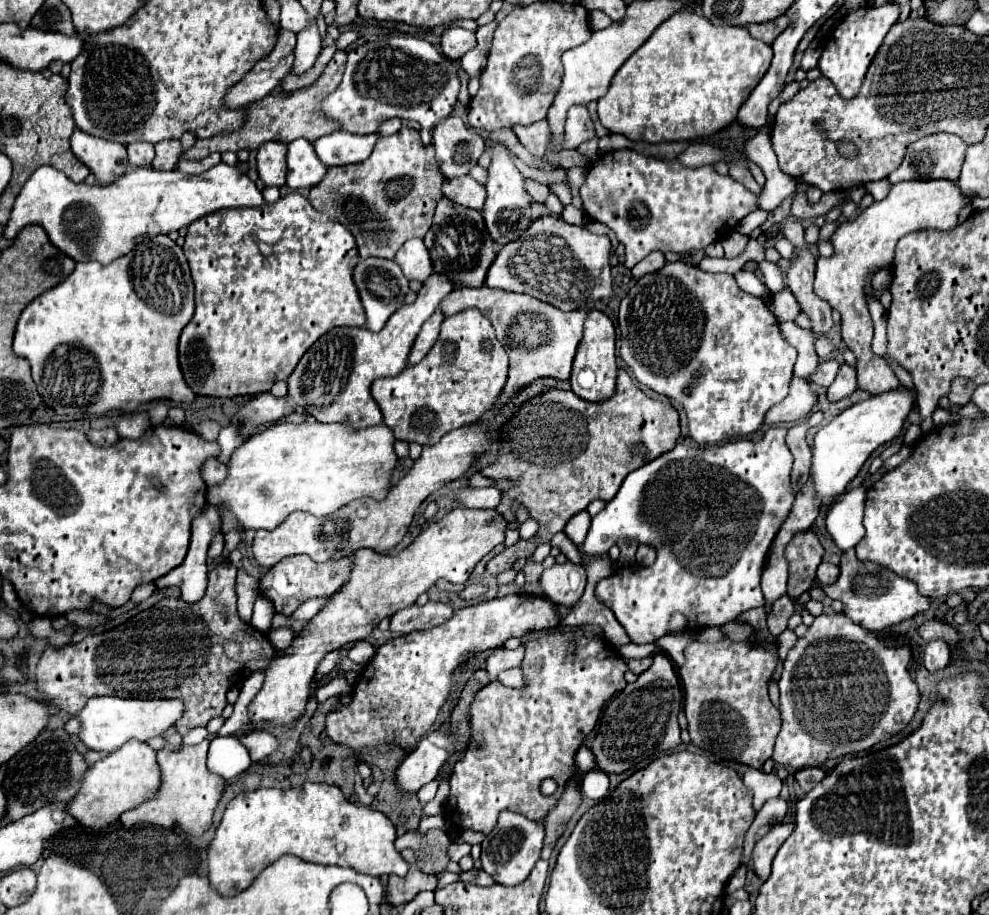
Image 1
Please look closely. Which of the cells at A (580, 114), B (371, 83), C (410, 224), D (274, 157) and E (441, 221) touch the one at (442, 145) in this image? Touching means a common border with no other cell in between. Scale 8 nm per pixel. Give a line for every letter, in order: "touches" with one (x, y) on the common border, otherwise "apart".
A: apart
B: touches (441, 120)
C: touches (437, 162)
D: apart
E: apart

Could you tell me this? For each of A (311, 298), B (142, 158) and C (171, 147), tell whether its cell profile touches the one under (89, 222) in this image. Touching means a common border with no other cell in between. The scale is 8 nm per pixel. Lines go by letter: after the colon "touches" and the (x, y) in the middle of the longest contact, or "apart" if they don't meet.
A: touches (225, 208)
B: touches (139, 166)
C: touches (162, 170)

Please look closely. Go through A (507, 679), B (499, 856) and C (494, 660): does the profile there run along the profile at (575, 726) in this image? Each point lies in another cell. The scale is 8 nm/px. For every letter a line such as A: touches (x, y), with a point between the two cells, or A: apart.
A: touches (516, 688)
B: touches (517, 813)
C: touches (523, 656)

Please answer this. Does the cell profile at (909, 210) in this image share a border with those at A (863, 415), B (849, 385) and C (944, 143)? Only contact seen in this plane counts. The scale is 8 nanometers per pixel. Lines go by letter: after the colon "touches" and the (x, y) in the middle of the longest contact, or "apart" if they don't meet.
A: touches (884, 392)
B: touches (856, 377)
C: touches (935, 179)

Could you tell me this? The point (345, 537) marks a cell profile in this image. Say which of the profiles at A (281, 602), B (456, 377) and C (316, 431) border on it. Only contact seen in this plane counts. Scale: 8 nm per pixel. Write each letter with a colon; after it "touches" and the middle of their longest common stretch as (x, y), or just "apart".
A: touches (311, 557)
B: touches (447, 432)
C: touches (328, 513)

